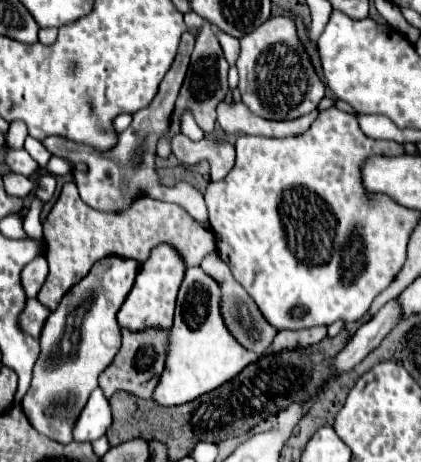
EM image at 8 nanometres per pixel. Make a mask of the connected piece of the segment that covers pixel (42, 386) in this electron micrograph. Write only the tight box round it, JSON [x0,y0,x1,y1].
[21,256,139,444]

